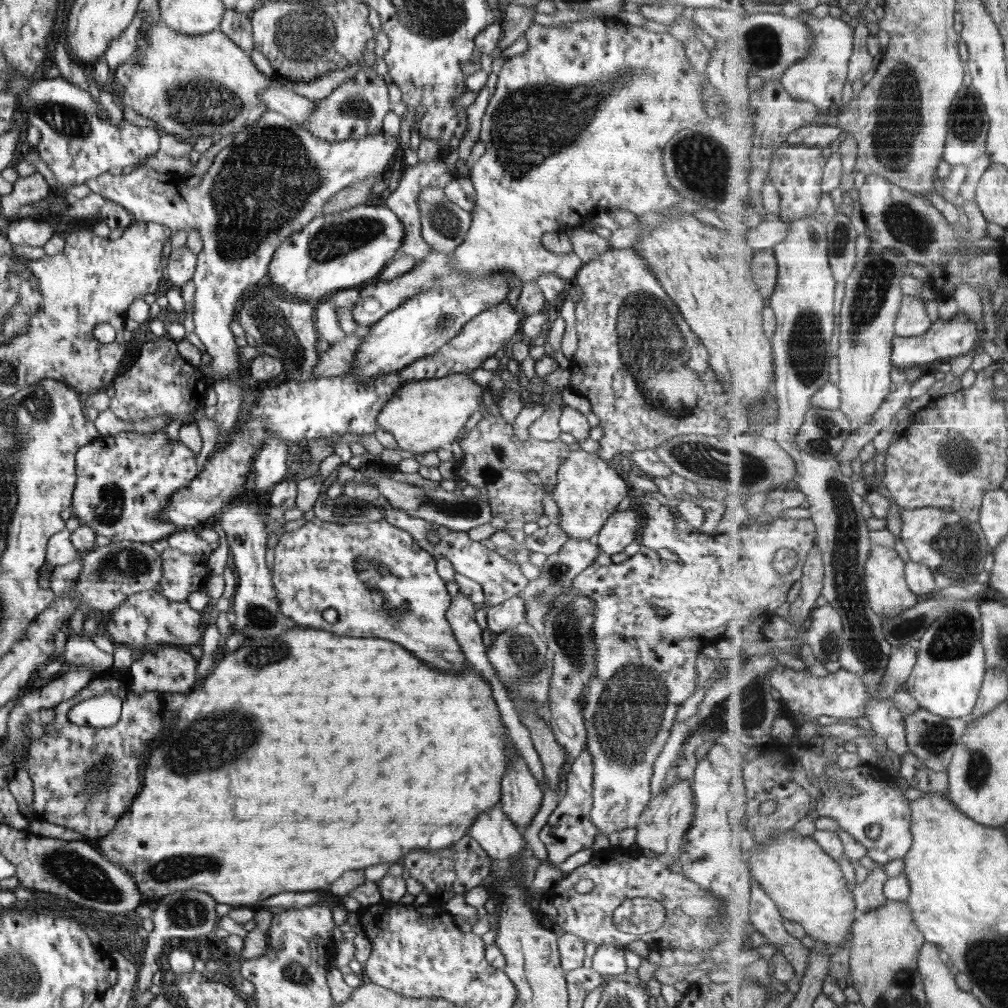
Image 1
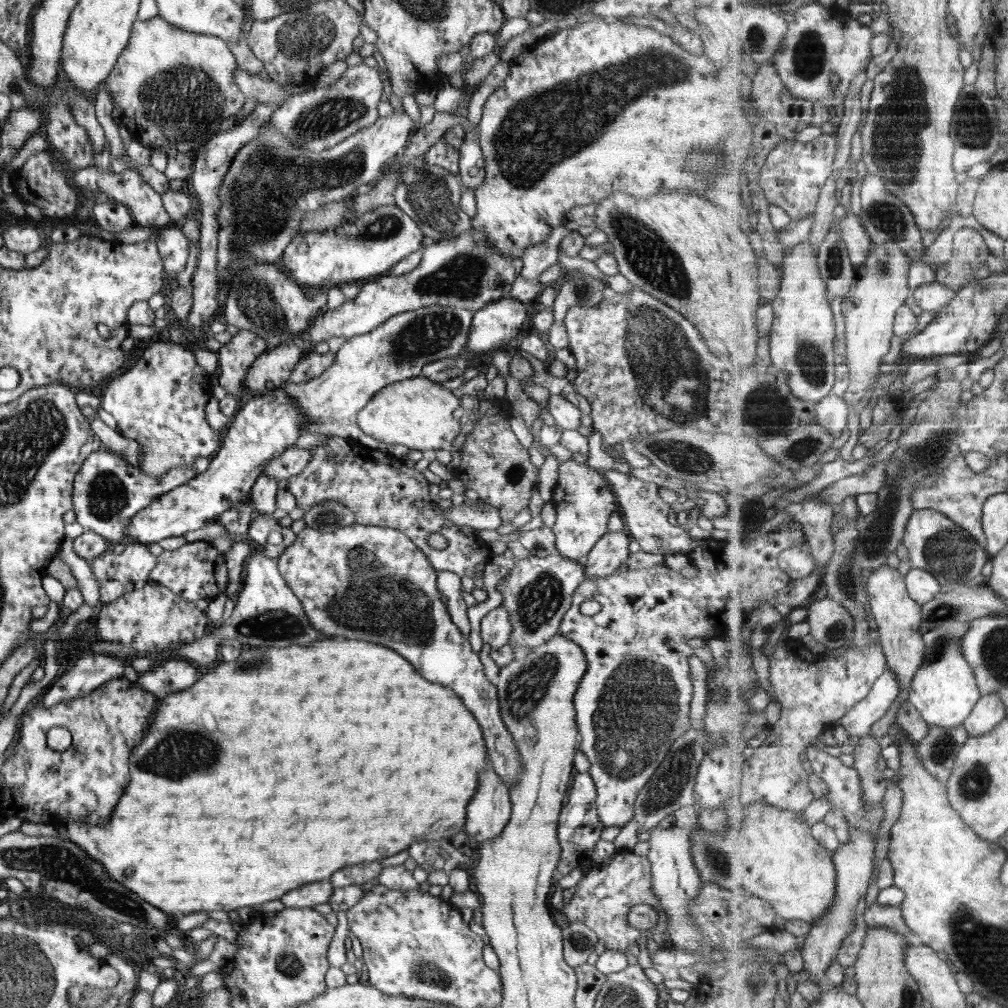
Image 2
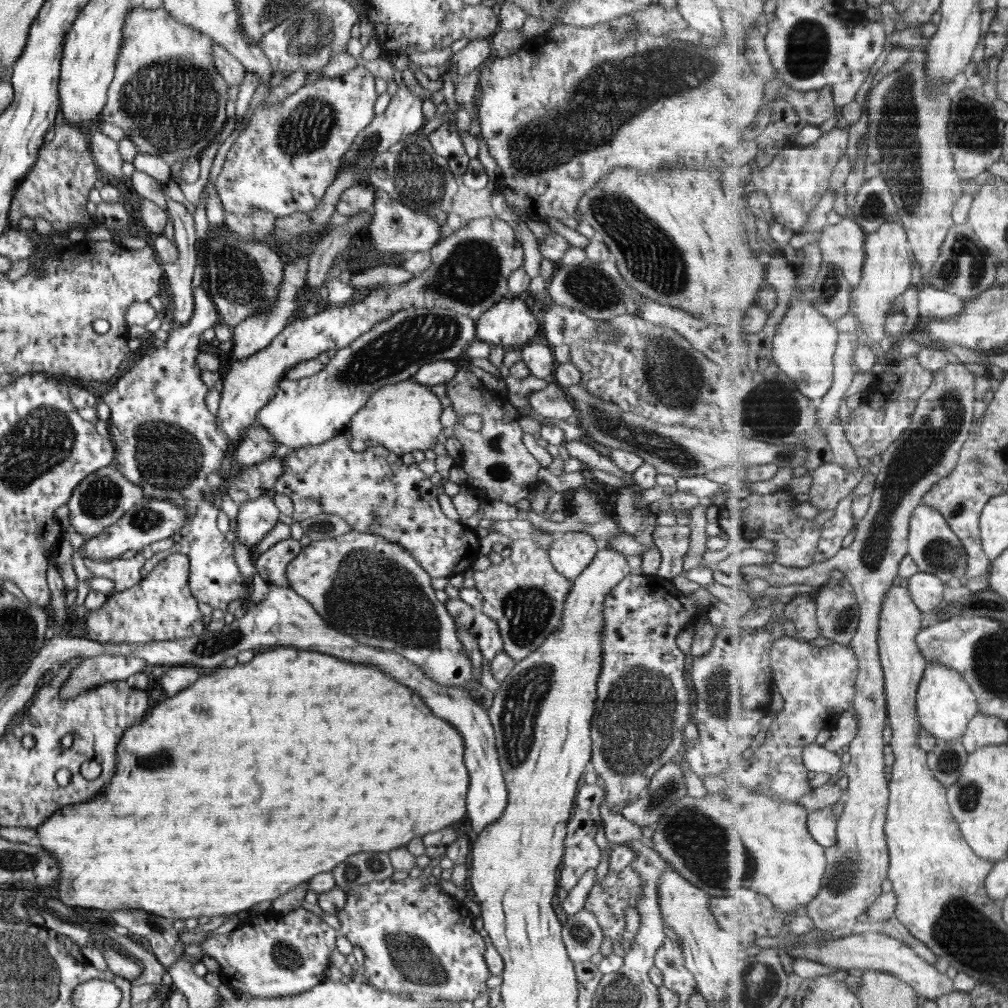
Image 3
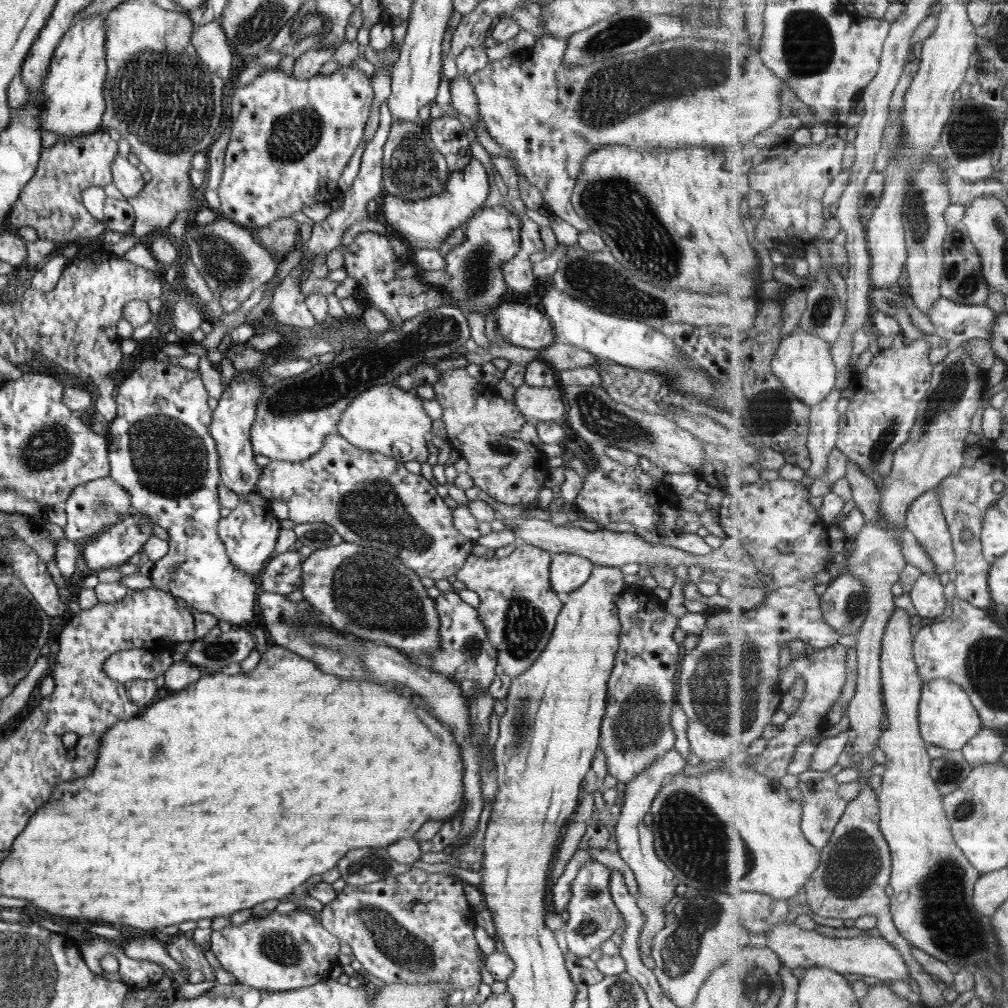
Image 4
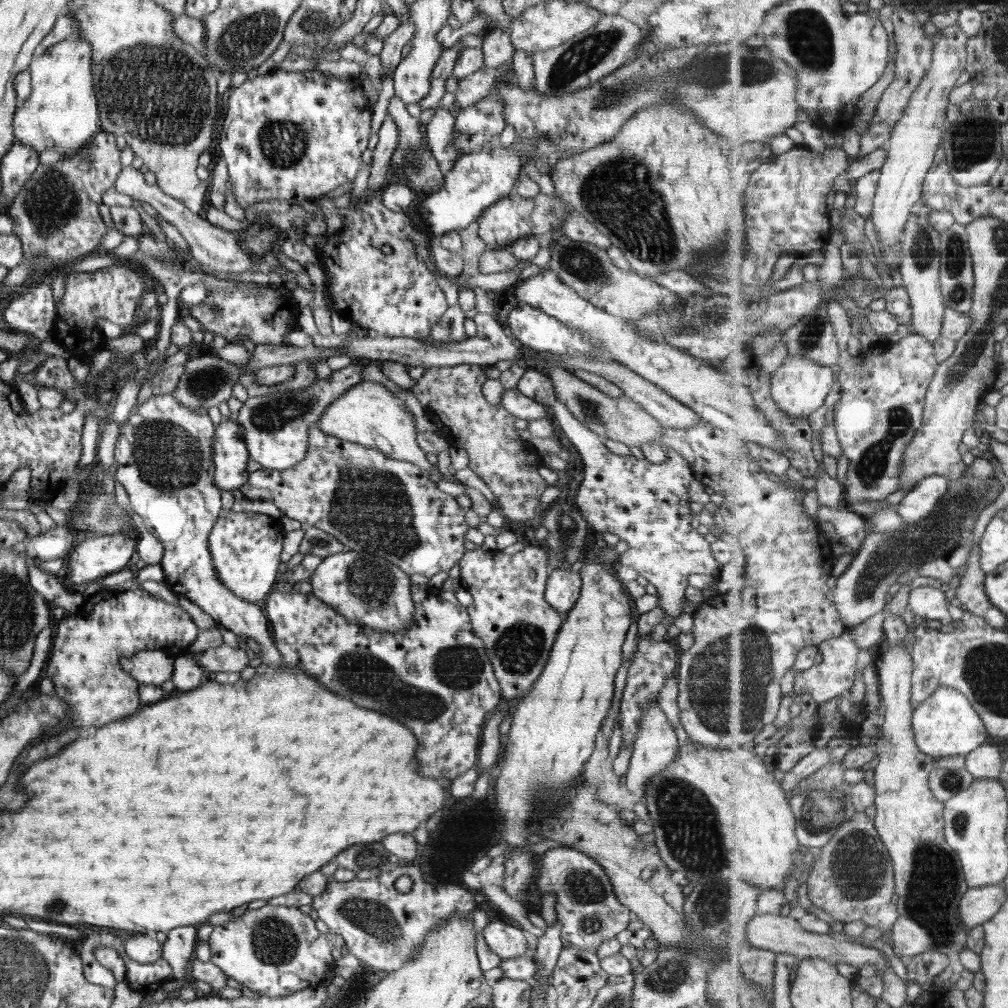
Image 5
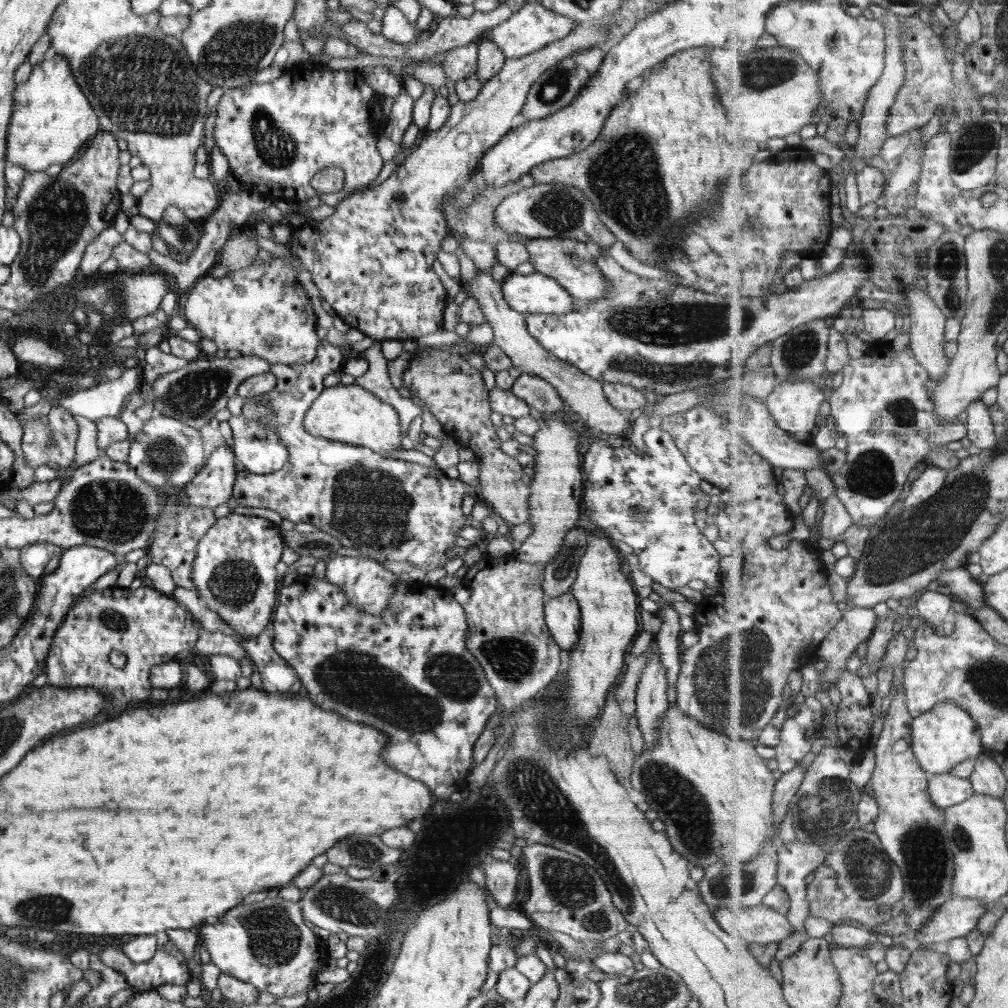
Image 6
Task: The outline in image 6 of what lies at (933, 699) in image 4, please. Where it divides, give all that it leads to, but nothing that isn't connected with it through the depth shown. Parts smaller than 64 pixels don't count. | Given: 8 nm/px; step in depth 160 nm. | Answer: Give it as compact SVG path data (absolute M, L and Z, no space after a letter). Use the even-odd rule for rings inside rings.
M946 699L938 704L935 710L915 717L914 738L911 748L915 750L924 770L933 775L944 775L960 764L984 754L987 748L984 744L983 728L976 717L966 708L957 703L956 699Z

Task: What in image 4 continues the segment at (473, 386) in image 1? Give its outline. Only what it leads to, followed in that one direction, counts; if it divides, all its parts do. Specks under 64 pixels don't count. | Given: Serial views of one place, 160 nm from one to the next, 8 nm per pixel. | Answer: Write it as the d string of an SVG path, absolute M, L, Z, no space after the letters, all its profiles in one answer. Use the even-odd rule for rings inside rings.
M382 384L360 393L346 407L337 424L336 434L362 450L379 452L403 463L416 460L421 464L430 453L427 437L430 435L432 421L422 407L422 398L413 390L400 390L394 384Z

